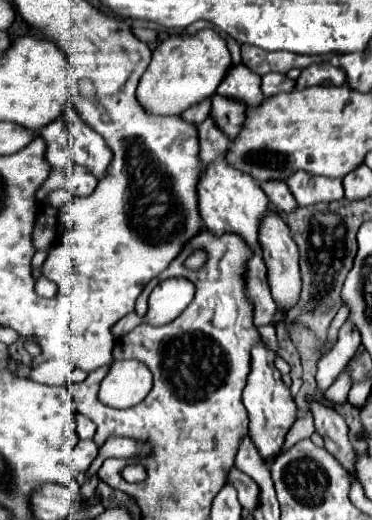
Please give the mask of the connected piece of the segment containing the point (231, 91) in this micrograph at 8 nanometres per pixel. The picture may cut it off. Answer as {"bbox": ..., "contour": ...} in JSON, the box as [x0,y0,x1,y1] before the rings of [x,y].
{"bbox":[216,63,264,107],"contour":[[[232,63],[228,75],[224,77],[224,83],[220,83],[216,91],[224,97],[244,99],[246,107],[264,101],[264,95],[260,91],[260,77],[254,71],[250,71],[244,63]]]}

